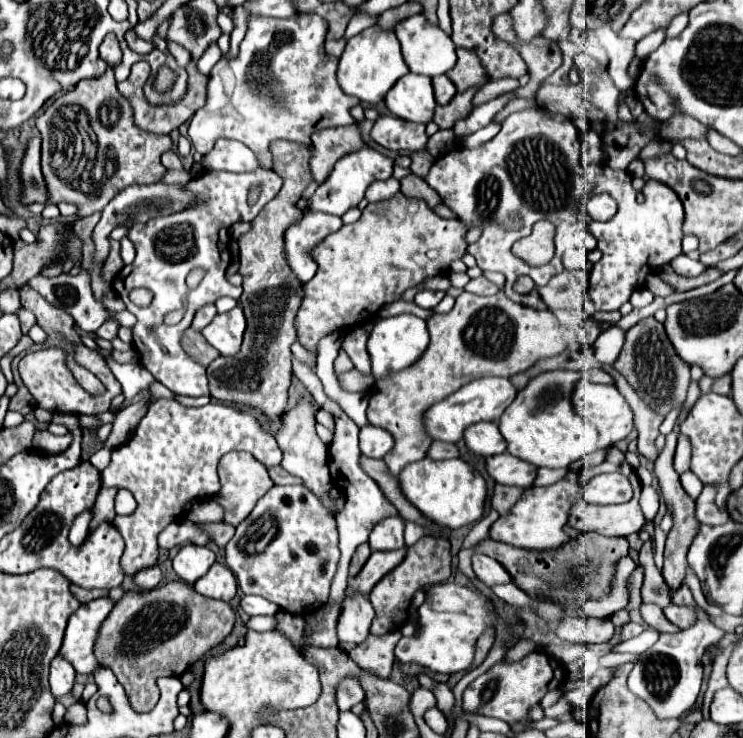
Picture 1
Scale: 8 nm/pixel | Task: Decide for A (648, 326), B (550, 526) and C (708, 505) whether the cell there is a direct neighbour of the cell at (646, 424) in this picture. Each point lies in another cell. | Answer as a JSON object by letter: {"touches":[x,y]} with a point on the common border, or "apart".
{"A":{"touches":[636,391]},"B":"apart","C":"apart"}

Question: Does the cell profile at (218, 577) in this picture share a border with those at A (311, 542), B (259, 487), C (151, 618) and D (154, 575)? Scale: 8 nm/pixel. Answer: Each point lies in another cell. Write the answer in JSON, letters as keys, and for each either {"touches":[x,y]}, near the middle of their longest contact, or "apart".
{"A":{"touches":[233,574]},"B":"apart","C":{"touches":[209,597]},"D":"apart"}

